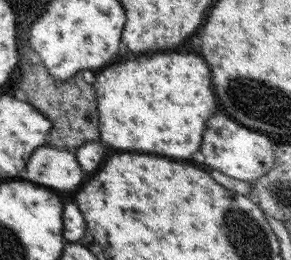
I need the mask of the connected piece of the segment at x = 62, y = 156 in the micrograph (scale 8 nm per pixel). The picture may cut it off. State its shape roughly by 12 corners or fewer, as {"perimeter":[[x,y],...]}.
{"perimeter":[[32,151],[22,178],[64,192],[84,178],[74,152]]}

